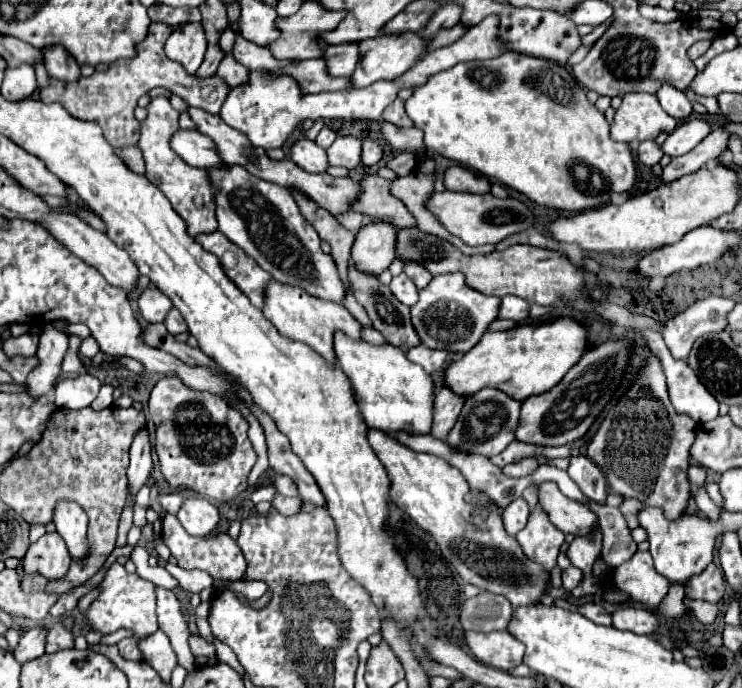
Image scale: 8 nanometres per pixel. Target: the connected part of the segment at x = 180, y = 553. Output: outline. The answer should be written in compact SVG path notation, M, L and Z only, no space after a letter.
M166 515L162 519L162 541L172 551L172 557L178 559L178 565L182 569L200 569L210 573L214 579L230 579L230 581L238 581L246 573L246 559L242 555L242 549L228 533L192 537L184 531L184 527L178 523L174 515Z

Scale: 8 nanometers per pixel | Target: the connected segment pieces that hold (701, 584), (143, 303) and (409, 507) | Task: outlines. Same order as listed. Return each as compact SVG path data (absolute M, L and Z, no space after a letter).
M710 563L702 573L686 581L686 597L716 603L724 595L724 585L726 585L726 579L722 569L716 563Z
M146 289L140 297L138 297L138 307L142 317L148 323L160 323L166 317L166 311L172 309L170 299L158 291L158 289Z
M368 429L368 441L386 467L390 479L390 501L408 513L420 529L436 539L442 557L466 583L490 593L506 595L512 607L536 603L540 595L546 593L542 567L526 559L516 539L504 531L498 515L490 515L490 519L482 525L470 519L470 503L464 501L468 483L460 471L454 471L454 467L450 467L450 463L446 463L442 457L412 451L396 437L390 437L380 429Z

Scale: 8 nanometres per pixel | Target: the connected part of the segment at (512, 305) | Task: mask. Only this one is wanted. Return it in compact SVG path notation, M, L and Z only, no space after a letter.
M506 295L500 299L498 319L512 319L512 321L522 323L528 317L528 307L530 307L530 303L526 303L524 299L518 299L514 295Z

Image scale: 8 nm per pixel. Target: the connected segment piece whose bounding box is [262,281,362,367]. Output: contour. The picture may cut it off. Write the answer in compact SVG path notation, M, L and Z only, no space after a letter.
M278 281L268 283L266 307L262 309L262 313L278 329L282 337L306 343L330 367L336 367L336 355L334 355L334 345L332 345L336 331L342 331L352 339L362 339L362 325L348 313L346 307L338 307L338 303L322 303L320 299L314 299L306 295L304 291L298 291L298 287L284 287Z

